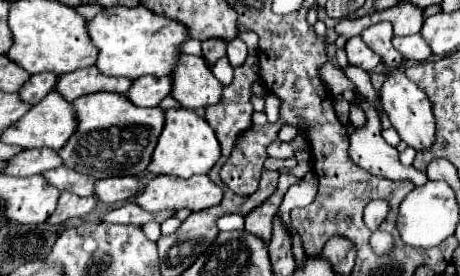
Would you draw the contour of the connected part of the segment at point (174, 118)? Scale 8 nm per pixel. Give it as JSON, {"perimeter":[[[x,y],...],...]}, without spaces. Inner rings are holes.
{"perimeter":[[[178,108],[166,110],[166,126],[158,138],[156,150],[148,170],[152,174],[172,174],[178,178],[190,178],[194,174],[206,174],[220,158],[220,142],[210,124],[194,110]]]}

